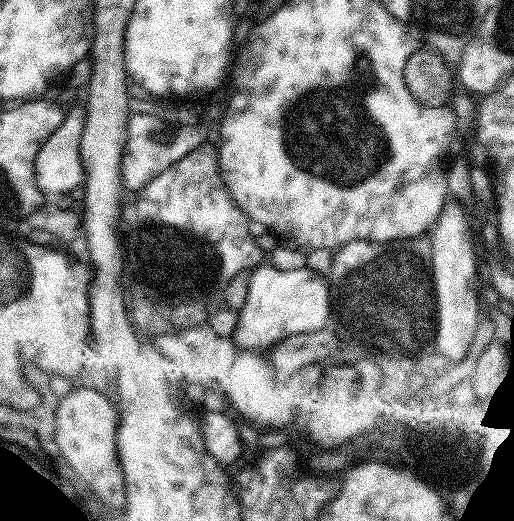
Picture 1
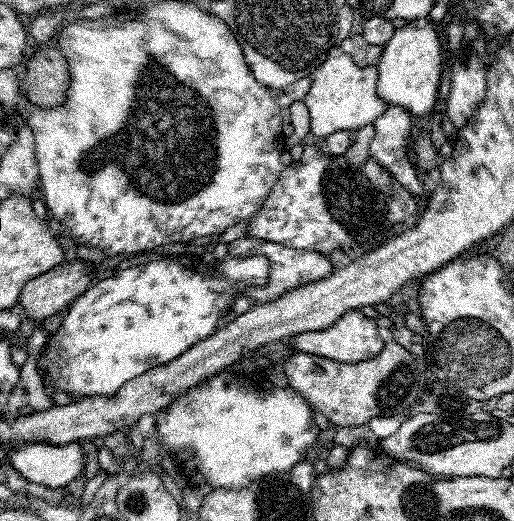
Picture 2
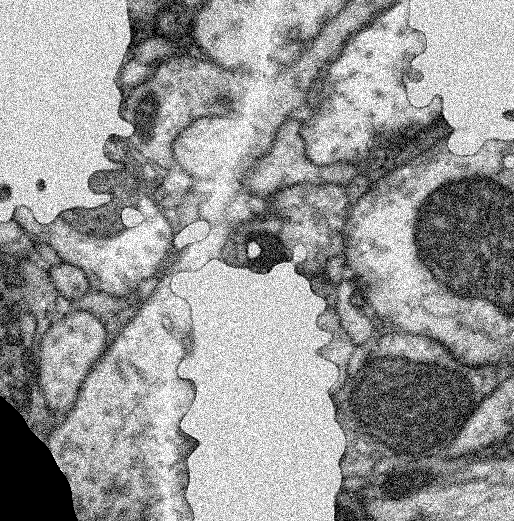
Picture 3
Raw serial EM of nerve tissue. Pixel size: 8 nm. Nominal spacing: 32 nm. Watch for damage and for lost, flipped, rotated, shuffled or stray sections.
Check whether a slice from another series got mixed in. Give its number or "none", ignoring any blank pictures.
none

